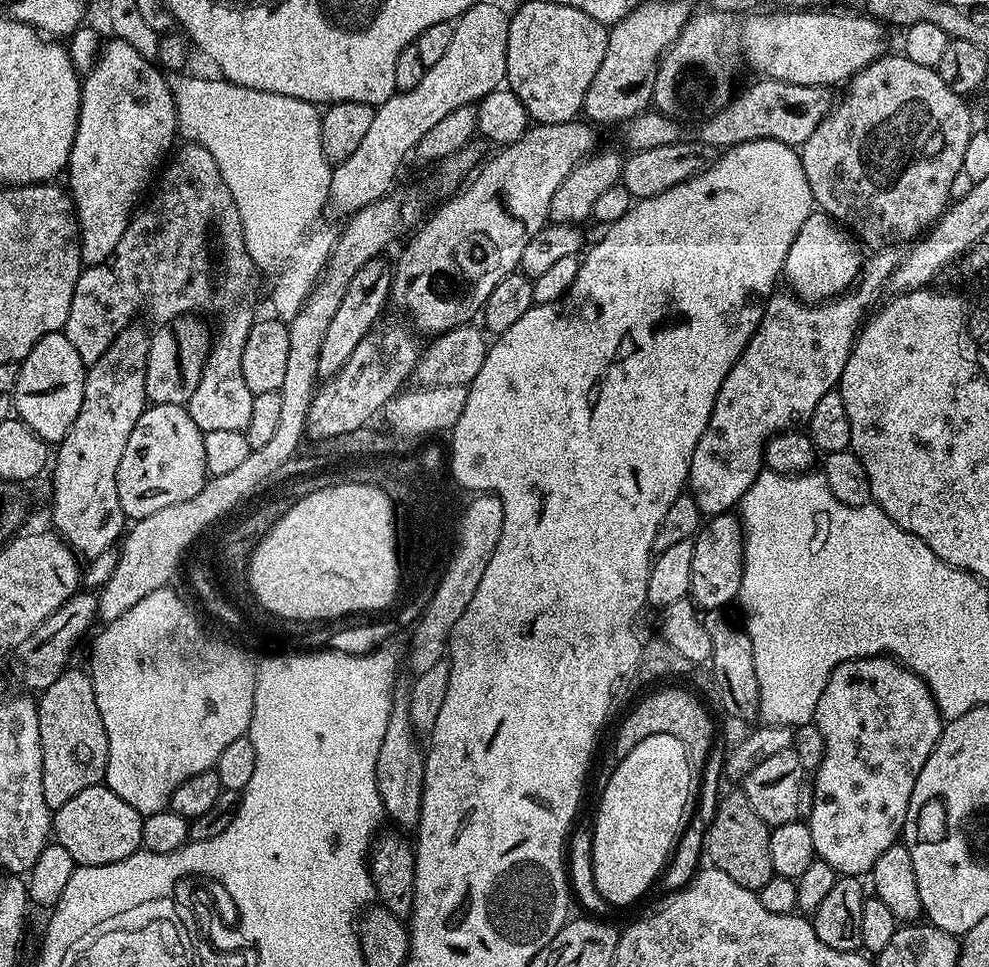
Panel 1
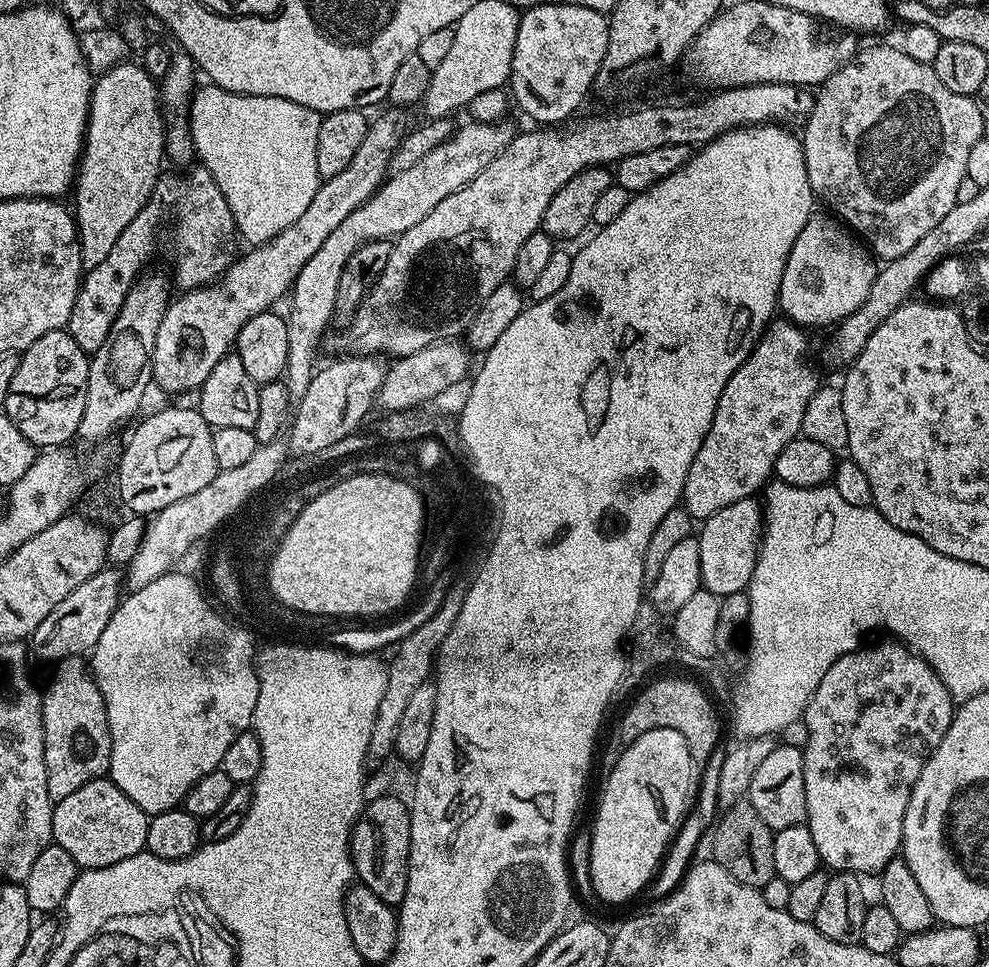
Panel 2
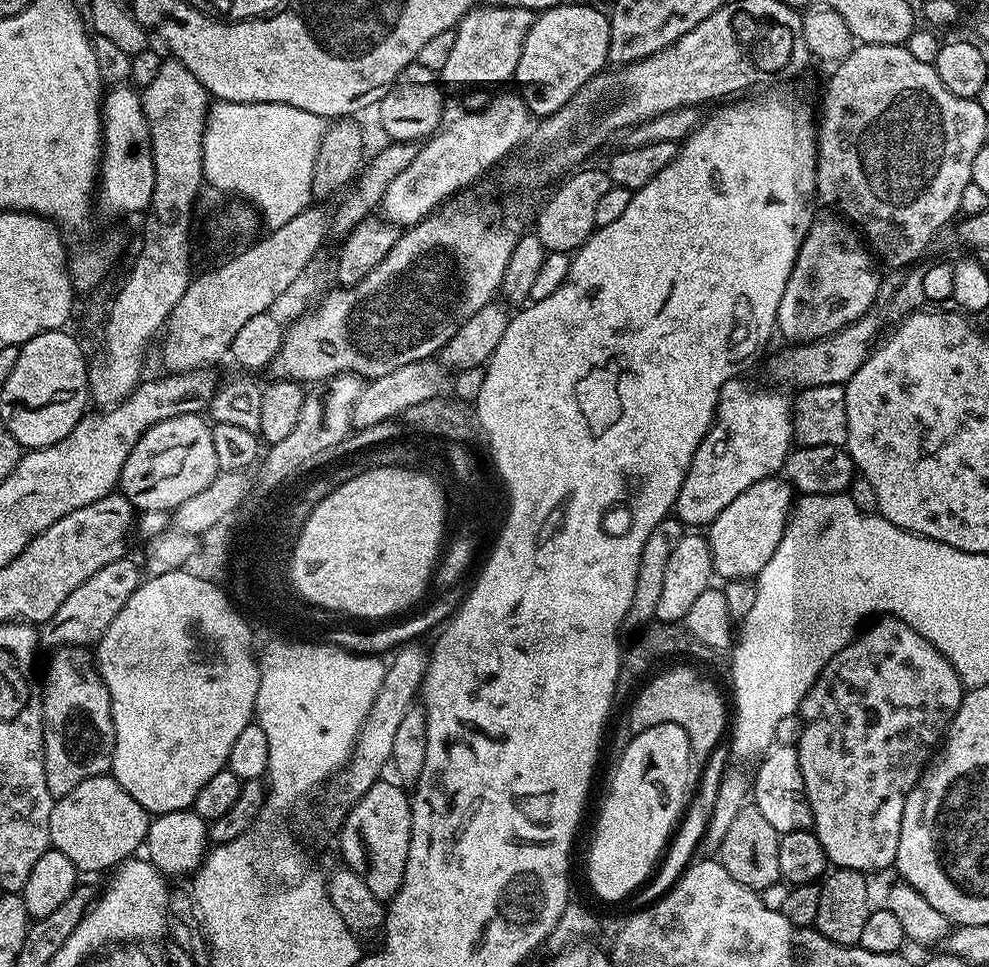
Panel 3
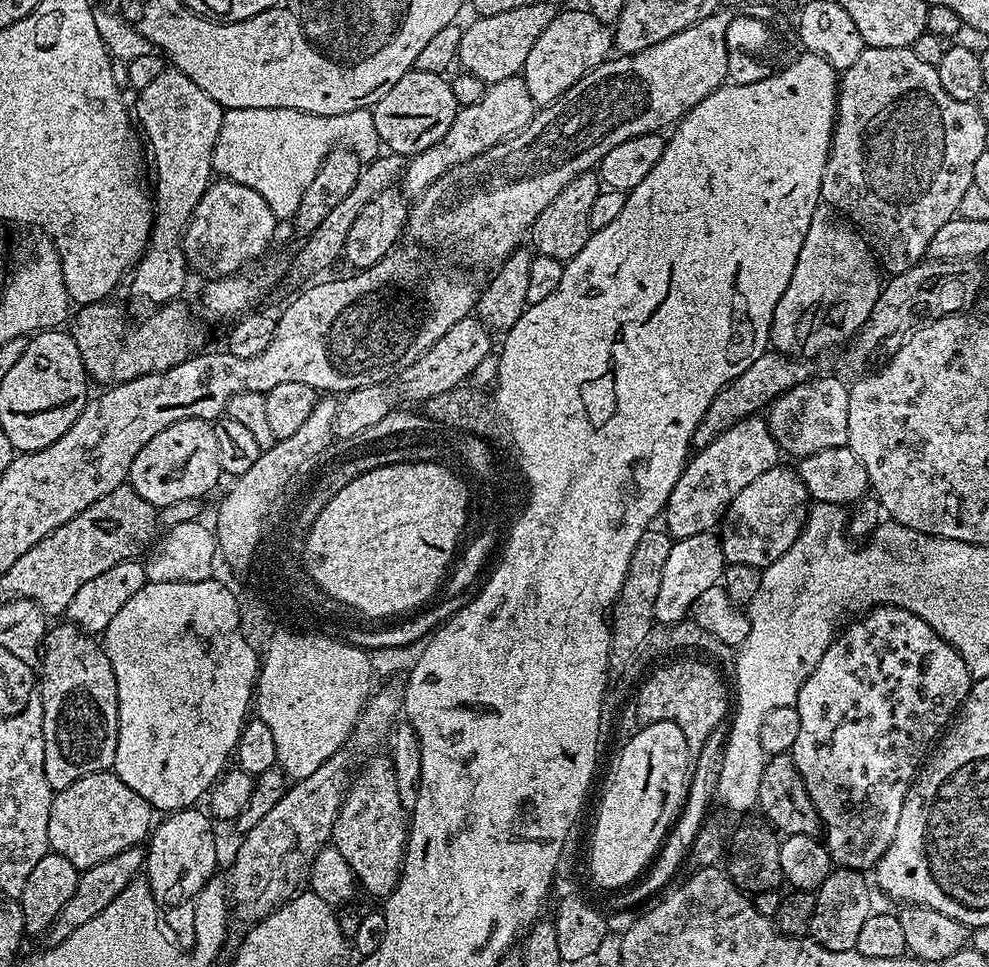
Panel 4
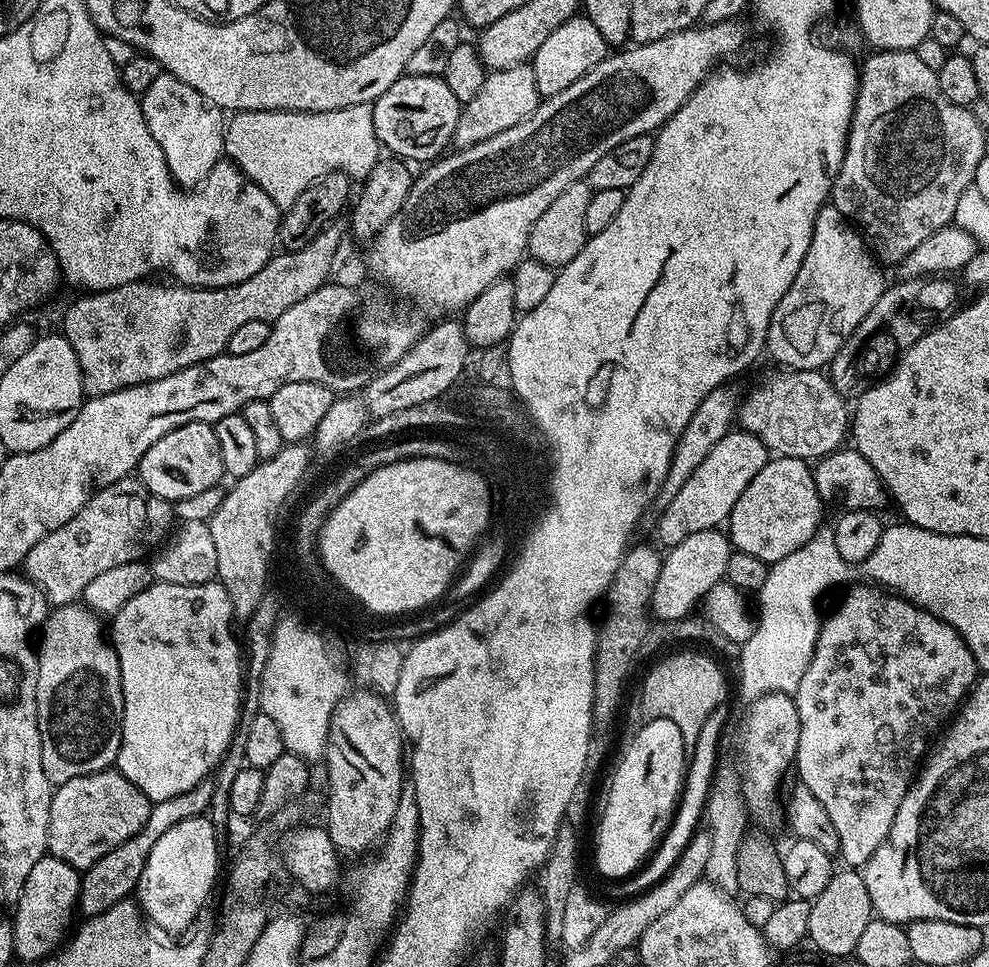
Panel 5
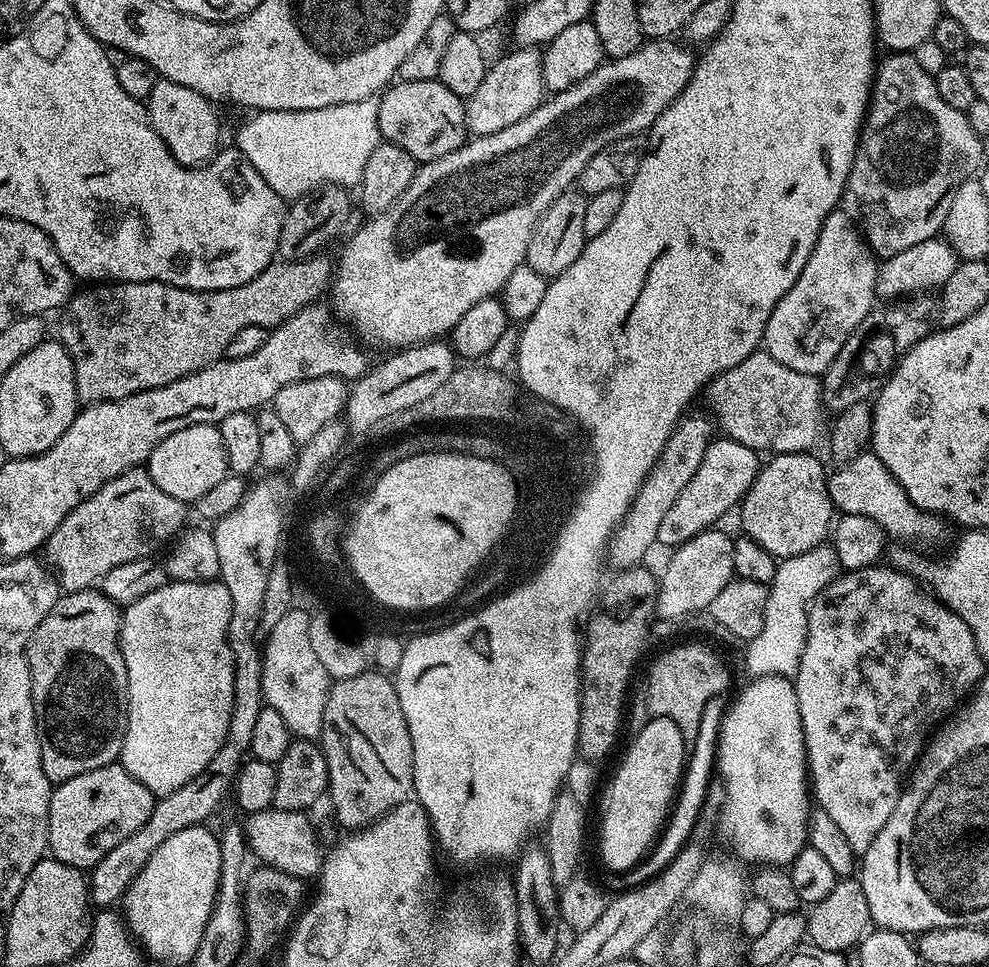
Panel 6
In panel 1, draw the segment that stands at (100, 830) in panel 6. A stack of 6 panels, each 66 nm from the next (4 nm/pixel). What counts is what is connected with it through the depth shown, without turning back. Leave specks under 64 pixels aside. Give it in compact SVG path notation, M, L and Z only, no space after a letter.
M101 782L74 794L70 802L53 811L52 836L55 843L62 845L66 854L74 858L77 866L106 866L110 862L122 862L122 858L141 851L142 817L138 810L134 810L134 806L130 806L130 802L122 802L122 798L118 798L118 794L114 794L107 783Z

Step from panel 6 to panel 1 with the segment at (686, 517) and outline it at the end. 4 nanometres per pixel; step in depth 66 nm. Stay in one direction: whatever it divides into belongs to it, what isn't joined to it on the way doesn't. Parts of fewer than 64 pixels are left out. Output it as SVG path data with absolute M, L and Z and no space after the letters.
M895 247L881 248L871 255L872 257L869 255L865 259L864 267L860 269L860 279L847 292L841 292L830 300L805 302L788 290L777 291L768 297L760 325L754 330L738 362L734 362L734 366L726 374L706 430L702 430L698 446L694 446L694 458L690 462L686 488L694 502L698 502L705 517L731 513L739 505L746 490L750 490L752 483L760 476L764 468L764 448L769 440L779 432L789 431L793 425L807 425L821 398L839 385L842 370L852 353L852 345L869 315L868 308L877 307L876 299L879 298L880 291L883 293L887 289L890 274L894 274L902 257Z

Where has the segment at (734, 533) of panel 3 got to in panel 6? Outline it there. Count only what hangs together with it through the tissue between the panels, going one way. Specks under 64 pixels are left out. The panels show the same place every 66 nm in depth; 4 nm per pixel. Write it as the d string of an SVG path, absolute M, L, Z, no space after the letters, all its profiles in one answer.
M781 452L761 467L750 490L740 501L740 524L743 535L780 560L806 554L829 539L834 524L834 509L828 493L829 473L818 457L807 452Z

